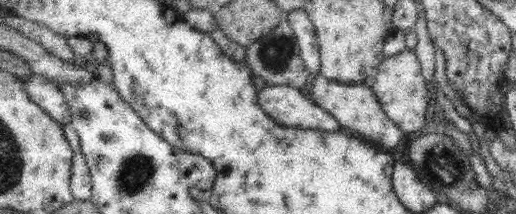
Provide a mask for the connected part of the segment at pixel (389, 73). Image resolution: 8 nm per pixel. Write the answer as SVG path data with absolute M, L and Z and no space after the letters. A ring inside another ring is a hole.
M404 50L401 54L386 57L379 66L379 73L375 76L373 89L387 111L387 115L406 133L422 130L426 126L426 112L428 112L428 86L420 70L419 56L414 50Z

